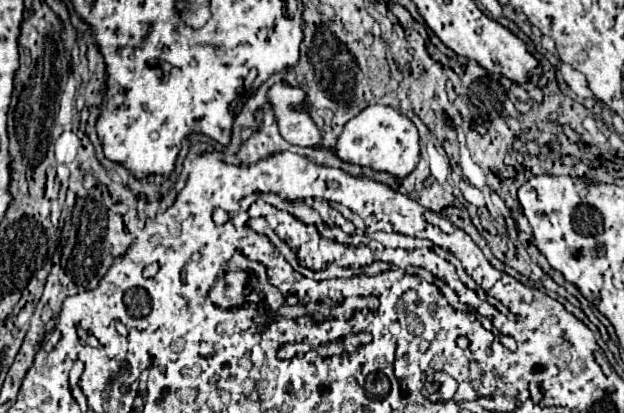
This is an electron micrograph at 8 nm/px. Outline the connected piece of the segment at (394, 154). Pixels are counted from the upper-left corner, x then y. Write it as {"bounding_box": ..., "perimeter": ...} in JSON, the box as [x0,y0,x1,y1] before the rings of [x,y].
{"bounding_box":[337,105,419,177],"perimeter":[[[369,105],[363,113],[347,121],[337,141],[337,155],[345,161],[367,165],[375,171],[389,171],[395,177],[407,177],[419,163],[419,131],[407,115],[395,111],[393,107]]]}

